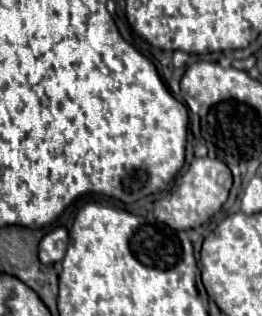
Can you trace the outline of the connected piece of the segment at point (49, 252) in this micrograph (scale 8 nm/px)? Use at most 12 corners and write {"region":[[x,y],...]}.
{"region":[[54,228],[40,242],[42,264],[60,262],[68,246],[66,228]]}

